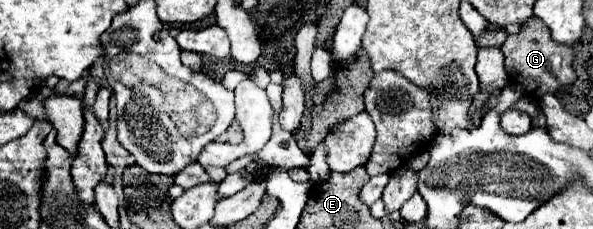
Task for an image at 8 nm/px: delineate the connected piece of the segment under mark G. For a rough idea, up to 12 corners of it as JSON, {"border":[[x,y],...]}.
{"border":[[531,16],[501,52],[509,84],[541,102],[575,82],[571,46]]}

